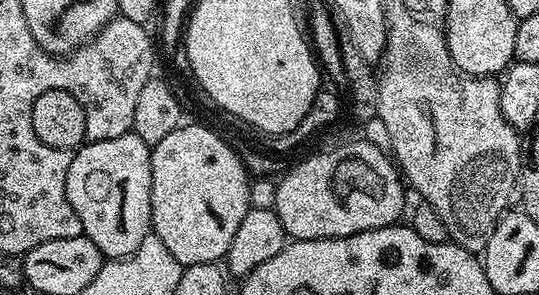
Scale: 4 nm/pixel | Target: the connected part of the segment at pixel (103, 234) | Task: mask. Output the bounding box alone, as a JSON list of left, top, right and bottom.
[66,131,152,260]

